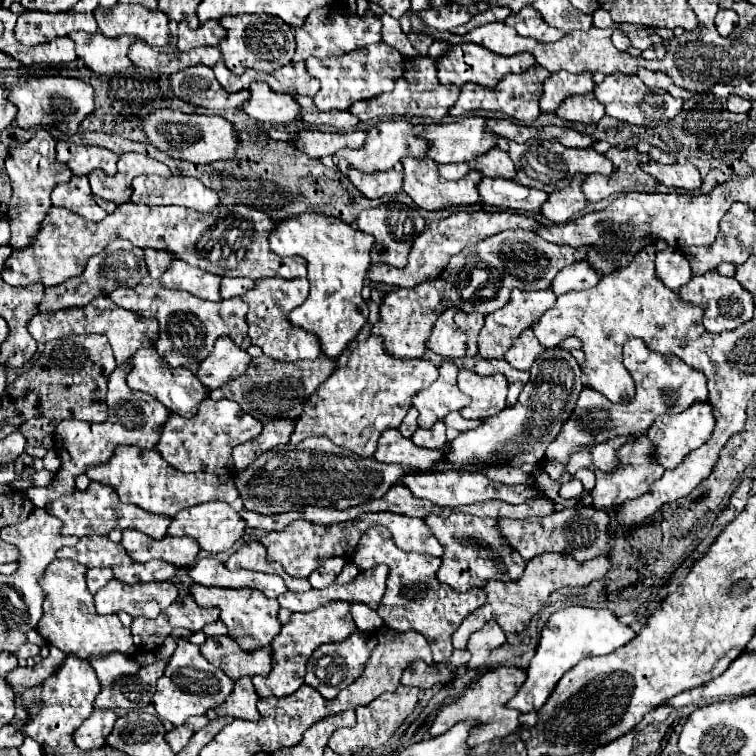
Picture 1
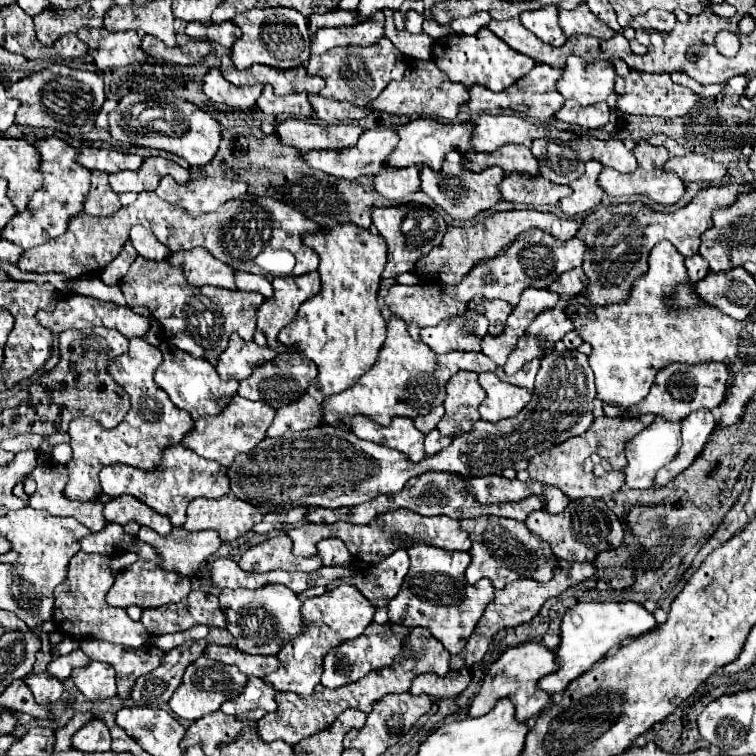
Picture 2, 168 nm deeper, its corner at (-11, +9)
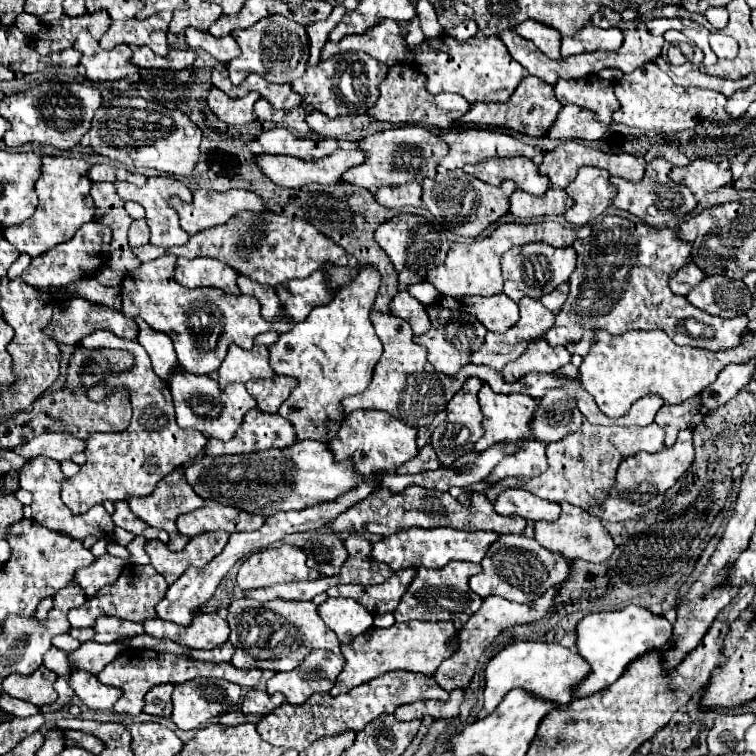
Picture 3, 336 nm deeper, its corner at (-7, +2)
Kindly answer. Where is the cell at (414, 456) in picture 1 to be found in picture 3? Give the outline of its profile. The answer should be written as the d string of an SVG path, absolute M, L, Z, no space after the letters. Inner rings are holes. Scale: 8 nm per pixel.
M367 409L367 411L353 411L345 417L343 427L339 429L337 437L331 439L329 449L335 457L335 461L353 461L353 469L359 475L373 475L377 471L393 473L397 467L401 467L405 461L413 459L417 455L417 445L415 445L417 429L401 423L389 413L377 411L377 409Z

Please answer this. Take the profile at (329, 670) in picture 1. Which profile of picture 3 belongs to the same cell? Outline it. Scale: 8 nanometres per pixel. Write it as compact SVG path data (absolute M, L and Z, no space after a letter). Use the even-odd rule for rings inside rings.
M411 621L411 623L395 623L389 629L371 627L369 631L361 633L355 641L341 645L341 653L347 659L347 665L339 679L335 681L335 687L329 691L333 697L351 691L353 687L359 687L387 671L405 669L413 673L423 673L425 677L433 677L435 669L441 665L443 659L451 657L459 645L453 641L457 637L457 629L451 621L447 623L429 623L429 621Z

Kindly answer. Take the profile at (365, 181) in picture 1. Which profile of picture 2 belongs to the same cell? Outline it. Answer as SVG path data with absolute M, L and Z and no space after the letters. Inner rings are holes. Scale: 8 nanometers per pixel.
M407 166L407 168L387 168L381 174L373 176L375 190L389 198L389 200L401 200L403 196L419 190L419 168Z

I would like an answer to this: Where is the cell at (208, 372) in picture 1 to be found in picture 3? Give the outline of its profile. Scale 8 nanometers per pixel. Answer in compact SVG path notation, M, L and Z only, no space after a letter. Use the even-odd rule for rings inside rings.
M231 345L229 353L223 361L223 365L219 367L219 387L225 389L227 385L239 381L239 383L247 383L247 381L255 381L255 379L271 379L275 377L271 365L269 365L269 349L267 347L253 347L249 349L241 349L239 345Z

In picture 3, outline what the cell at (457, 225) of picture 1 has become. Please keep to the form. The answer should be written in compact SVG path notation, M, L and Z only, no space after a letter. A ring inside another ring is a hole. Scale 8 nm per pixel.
M543 221L543 223L533 223L533 225L515 225L515 223L507 223L507 225L499 225L491 237L485 237L481 241L473 241L473 243L463 243L463 247L459 249L449 249L447 253L447 261L435 269L431 269L427 273L427 281L441 293L447 297L467 297L467 295L495 295L501 293L501 255L505 251L509 251L515 245L525 245L525 243L549 243L553 247L569 247L573 245L575 239L585 237L583 229L569 229L563 227L559 223L551 223L551 221Z

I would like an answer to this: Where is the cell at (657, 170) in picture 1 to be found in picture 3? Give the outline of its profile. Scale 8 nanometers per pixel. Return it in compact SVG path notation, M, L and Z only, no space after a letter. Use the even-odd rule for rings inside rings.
M695 159L687 167L673 167L671 179L675 183L687 183L693 193L711 193L733 183L731 169L705 159Z

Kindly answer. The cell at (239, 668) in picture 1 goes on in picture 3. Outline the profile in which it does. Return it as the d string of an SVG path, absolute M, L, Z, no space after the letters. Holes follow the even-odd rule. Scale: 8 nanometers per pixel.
M129 651L129 653L119 655L119 659L115 659L115 663L109 663L97 677L105 685L115 685L115 687L123 689L123 697L115 703L115 711L119 715L135 717L135 715L139 715L143 711L147 691L151 687L155 687L155 685L163 685L163 683L181 685L181 683L199 679L199 677L213 677L213 679L227 679L231 683L237 683L239 687L253 689L261 679L261 671L259 669L239 671L239 669L231 667L231 663L195 661L185 653L183 655L173 655L173 653L155 653L155 651Z

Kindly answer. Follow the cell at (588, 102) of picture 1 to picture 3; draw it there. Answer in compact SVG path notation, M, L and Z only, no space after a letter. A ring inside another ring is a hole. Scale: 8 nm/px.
M565 105L559 111L559 117L553 123L553 127L547 131L547 137L595 141L595 139L601 139L605 133L607 133L607 125L599 123L595 115L591 115L591 111Z

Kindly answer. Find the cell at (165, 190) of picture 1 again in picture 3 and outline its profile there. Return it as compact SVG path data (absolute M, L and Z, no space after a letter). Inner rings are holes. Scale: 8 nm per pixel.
M193 191L193 203L179 203L179 199L171 199L171 207L175 207L179 215L179 225L187 235L195 235L199 231L217 227L227 223L241 211L265 211L263 199L255 193L247 191Z

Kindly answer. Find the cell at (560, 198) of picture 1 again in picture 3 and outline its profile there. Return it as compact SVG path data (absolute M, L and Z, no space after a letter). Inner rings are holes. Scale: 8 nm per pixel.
M581 167L575 181L565 187L575 205L565 213L565 219L577 227L605 213L617 189L609 181L609 173L597 167Z

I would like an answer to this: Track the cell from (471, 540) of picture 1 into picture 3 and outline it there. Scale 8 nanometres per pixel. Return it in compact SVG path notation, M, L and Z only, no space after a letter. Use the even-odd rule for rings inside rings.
M499 535L499 541L493 543L487 555L481 561L483 573L471 577L469 587L479 597L499 595L515 603L531 603L543 595L549 587L561 585L569 575L569 561L555 551L547 551L535 539L525 535Z

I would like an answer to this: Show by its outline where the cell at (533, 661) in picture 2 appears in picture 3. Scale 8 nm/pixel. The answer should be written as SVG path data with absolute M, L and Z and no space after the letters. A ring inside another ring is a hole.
M515 641L499 651L485 669L485 711L491 713L501 699L515 687L533 691L533 695L555 701L557 705L569 705L573 701L575 687L591 673L591 665L579 655L559 643L541 641Z

